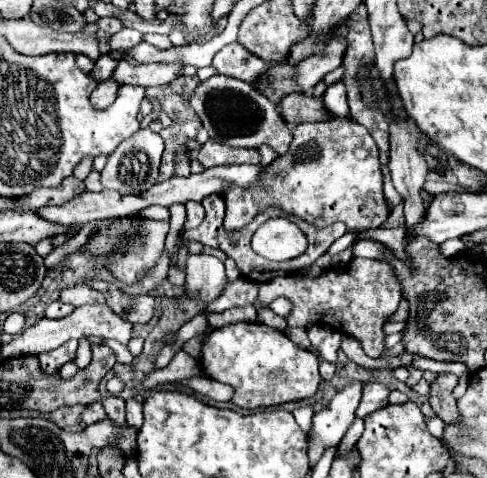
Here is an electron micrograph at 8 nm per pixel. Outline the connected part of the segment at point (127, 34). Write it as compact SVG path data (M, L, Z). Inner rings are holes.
M123 28L121 32L117 32L117 34L111 38L109 46L111 46L113 52L123 52L123 50L135 48L135 46L141 44L141 42L143 42L143 34L141 34L141 32L133 30L133 28Z

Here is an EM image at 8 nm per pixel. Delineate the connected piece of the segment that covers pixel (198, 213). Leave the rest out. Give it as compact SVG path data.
M187 202L185 204L187 208L187 220L185 220L185 228L197 228L197 224L201 224L205 212L203 212L203 206L199 202Z

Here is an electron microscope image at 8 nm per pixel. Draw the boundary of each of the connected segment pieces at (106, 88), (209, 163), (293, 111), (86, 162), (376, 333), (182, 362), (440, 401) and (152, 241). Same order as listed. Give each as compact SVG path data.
M113 78L100 82L97 88L90 95L91 104L99 110L103 110L114 102L114 95L119 85Z
M207 140L197 154L197 160L205 168L225 166L225 164L257 164L261 160L259 150L255 148L229 148L227 144Z
M289 94L281 100L281 112L287 124L303 124L303 122L325 122L331 120L325 110L321 98L305 96L305 94Z
M85 157L73 171L73 176L75 176L78 180L84 181L86 177L89 175L93 164L93 159L89 157Z
M353 258L349 264L341 268L329 268L315 278L273 278L267 284L259 284L257 300L263 306L269 306L275 298L291 300L293 308L287 314L287 326L309 328L313 324L331 326L347 336L353 336L361 342L363 350L371 358L381 358L385 354L385 332L383 326L397 312L401 300L399 280L393 274L387 262Z
M179 350L173 360L169 362L169 366L161 368L161 370L153 370L151 374L147 374L141 382L141 390L153 390L159 384L165 382L177 382L183 378L193 378L193 376L203 376L197 360L193 356L189 356L187 352Z
M437 374L437 380L431 386L429 404L445 424L459 424L461 422L461 414L457 410L457 400L451 396L457 382L459 382L459 378L453 374Z
M115 218L101 220L99 230L89 238L89 252L117 252L111 260L111 272L125 284L135 284L145 276L149 268L155 266L163 252L169 222L143 220L143 218Z

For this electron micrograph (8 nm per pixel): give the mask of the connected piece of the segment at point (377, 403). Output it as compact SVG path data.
M367 384L365 396L361 398L361 404L357 408L359 418L367 418L371 412L385 408L389 404L389 388L385 384Z

